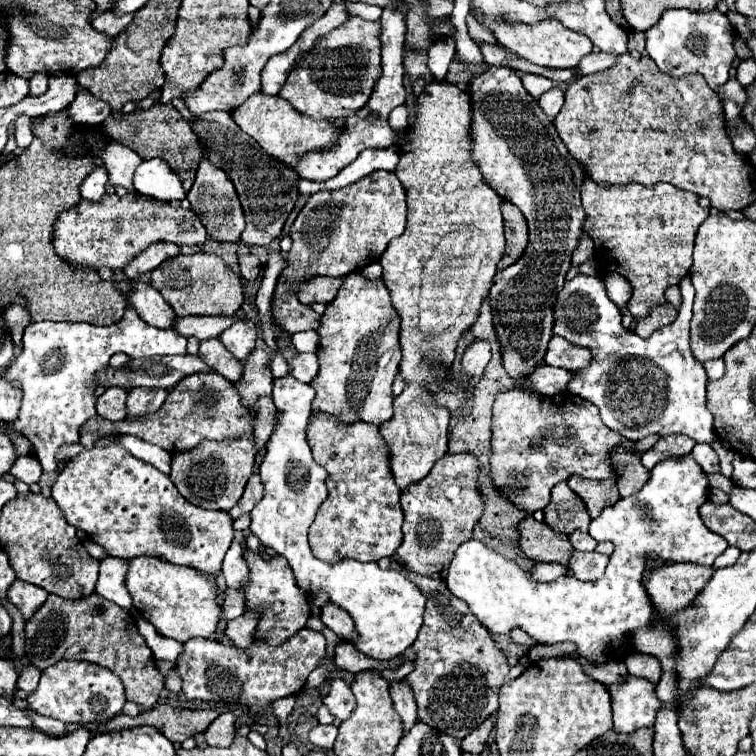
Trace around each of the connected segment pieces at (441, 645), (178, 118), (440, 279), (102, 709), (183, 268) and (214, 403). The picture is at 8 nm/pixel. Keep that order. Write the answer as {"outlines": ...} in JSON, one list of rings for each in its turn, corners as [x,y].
{"outlines":[[[[395,560],[393,568],[413,580],[419,590],[427,594],[423,626],[419,628],[419,636],[413,642],[417,654],[415,670],[405,676],[405,682],[409,682],[419,706],[419,720],[461,740],[497,710],[499,688],[505,682],[521,676],[529,664],[509,666],[499,646],[493,642],[489,630],[471,614],[467,602],[455,598],[447,590],[445,582],[411,574],[411,570]]],[[[157,102],[149,110],[137,110],[131,114],[123,114],[121,118],[109,116],[103,122],[103,132],[113,140],[119,140],[131,146],[143,160],[163,158],[177,172],[185,190],[193,186],[197,166],[203,160],[203,150],[199,148],[199,140],[193,134],[191,124],[173,108],[173,104]]],[[[429,82],[425,86],[425,90],[421,92],[421,96],[417,98],[417,106],[415,106],[415,120],[409,124],[407,128],[407,144],[401,144],[399,146],[399,166],[395,168],[395,176],[399,178],[399,182],[403,184],[403,188],[407,190],[407,204],[409,204],[409,212],[407,212],[407,228],[405,232],[399,236],[399,238],[393,238],[387,246],[387,250],[383,252],[383,256],[379,258],[379,264],[383,266],[383,278],[385,278],[385,284],[387,288],[391,290],[391,298],[393,298],[393,306],[401,318],[401,336],[399,336],[399,342],[401,342],[401,350],[403,350],[403,360],[401,360],[401,366],[399,366],[399,374],[401,378],[405,380],[405,388],[403,392],[393,400],[393,418],[389,422],[383,422],[383,426],[379,426],[385,442],[389,444],[391,448],[391,470],[393,470],[393,476],[395,476],[395,482],[401,490],[405,490],[411,482],[417,482],[421,478],[425,478],[431,470],[431,466],[447,454],[447,432],[449,432],[449,410],[443,408],[443,406],[437,406],[435,402],[435,392],[431,390],[433,384],[437,384],[437,380],[443,380],[443,378],[437,378],[433,374],[433,366],[437,364],[439,366],[439,372],[445,376],[453,364],[453,358],[455,358],[455,348],[457,348],[457,342],[459,338],[463,336],[463,332],[467,332],[473,324],[475,324],[475,318],[479,314],[479,308],[481,304],[487,300],[489,296],[489,286],[491,286],[491,280],[497,272],[497,262],[503,258],[503,250],[505,250],[505,238],[503,238],[503,218],[501,218],[501,198],[483,182],[481,178],[481,172],[479,168],[475,166],[473,158],[471,158],[471,152],[469,152],[469,126],[471,126],[471,104],[469,104],[469,94],[465,90],[459,90],[459,86],[455,84],[449,84],[449,82]]],[[[59,660],[41,672],[35,692],[27,698],[29,708],[37,714],[61,720],[65,724],[91,724],[107,722],[121,714],[125,704],[125,690],[121,680],[107,668],[83,660]]],[[[179,254],[165,260],[151,272],[151,286],[161,292],[177,316],[235,316],[243,304],[241,278],[215,254]]],[[[199,372],[183,378],[167,396],[165,404],[161,406],[159,412],[141,416],[137,420],[125,418],[119,422],[105,420],[101,416],[91,418],[87,426],[81,430],[81,446],[83,448],[93,448],[97,440],[105,436],[115,436],[115,434],[135,434],[151,444],[161,446],[163,450],[175,454],[175,452],[185,452],[193,446],[197,446],[203,440],[227,440],[227,438],[237,438],[239,434],[245,434],[249,430],[247,426],[247,410],[239,402],[239,394],[235,392],[233,384],[225,380],[217,372]]]]}

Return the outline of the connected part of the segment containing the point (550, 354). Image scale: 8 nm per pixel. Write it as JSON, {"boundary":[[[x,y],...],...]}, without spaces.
{"boundary":[[[553,336],[543,362],[565,370],[577,370],[577,368],[585,368],[591,362],[591,352],[585,348],[573,346],[561,336]]]}

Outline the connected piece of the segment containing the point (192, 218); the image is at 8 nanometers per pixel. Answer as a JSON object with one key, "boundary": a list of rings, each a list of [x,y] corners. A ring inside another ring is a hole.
{"boundary":[[[127,192],[125,196],[103,194],[103,198],[99,202],[91,202],[91,200],[81,198],[81,202],[77,206],[63,210],[53,224],[53,250],[55,250],[55,254],[59,258],[63,258],[63,262],[67,260],[67,264],[71,264],[71,266],[85,266],[85,268],[93,268],[93,270],[101,270],[101,268],[121,270],[127,264],[131,264],[135,254],[143,252],[145,246],[151,246],[155,242],[173,242],[179,246],[185,246],[185,244],[187,246],[201,246],[207,238],[209,238],[209,234],[193,210],[173,208],[169,202],[153,200],[153,198],[141,196],[137,192]]]}

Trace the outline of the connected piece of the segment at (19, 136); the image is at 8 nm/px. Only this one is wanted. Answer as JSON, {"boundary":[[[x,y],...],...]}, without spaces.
{"boundary":[[[21,114],[17,120],[15,120],[15,142],[19,148],[27,148],[33,140],[33,134],[31,134],[31,118],[27,118],[25,114]]]}

